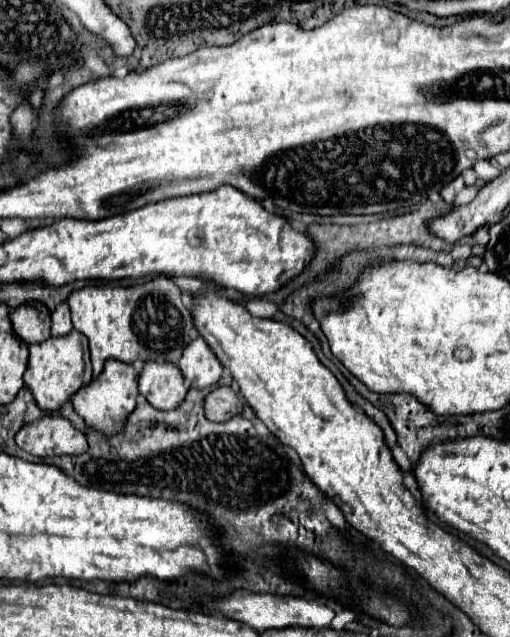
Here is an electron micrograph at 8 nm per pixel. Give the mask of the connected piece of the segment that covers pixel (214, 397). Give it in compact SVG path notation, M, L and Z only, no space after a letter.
M222 386L222 388L214 388L206 396L204 410L206 410L206 418L210 422L226 422L242 412L242 402L232 392L230 386Z

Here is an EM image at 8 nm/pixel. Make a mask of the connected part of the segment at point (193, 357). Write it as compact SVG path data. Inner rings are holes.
M196 338L190 342L190 346L186 346L178 366L182 370L187 389L212 388L222 376L222 364L204 338Z

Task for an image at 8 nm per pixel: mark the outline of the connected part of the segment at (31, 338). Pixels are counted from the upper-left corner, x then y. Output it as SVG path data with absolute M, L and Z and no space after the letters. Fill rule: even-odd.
M40 302L18 306L10 312L10 320L16 336L26 344L38 344L50 338L50 312Z

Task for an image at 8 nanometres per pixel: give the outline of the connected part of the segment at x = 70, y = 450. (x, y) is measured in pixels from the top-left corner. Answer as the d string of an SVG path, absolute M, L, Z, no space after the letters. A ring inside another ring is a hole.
M44 416L24 424L16 434L16 444L32 456L78 456L88 450L86 434L76 430L70 420L62 416Z

